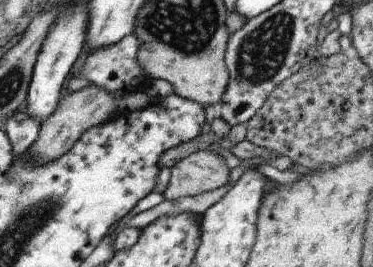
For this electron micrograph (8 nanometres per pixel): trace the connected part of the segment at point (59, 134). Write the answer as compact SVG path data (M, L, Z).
M93 84L79 88L75 92L61 94L56 102L55 110L40 124L36 140L29 146L28 159L32 163L47 163L56 160L88 127L107 121L109 119L107 116L117 110L114 105L116 100L113 93Z

